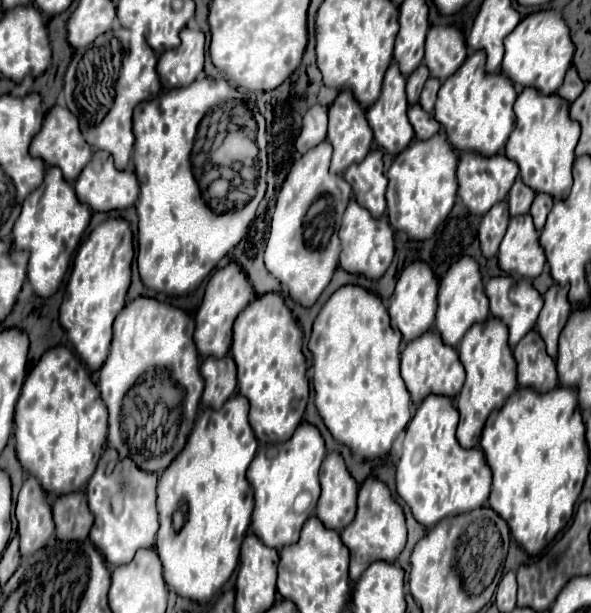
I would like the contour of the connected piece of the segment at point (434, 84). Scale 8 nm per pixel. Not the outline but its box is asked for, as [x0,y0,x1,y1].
[420,78,442,112]

